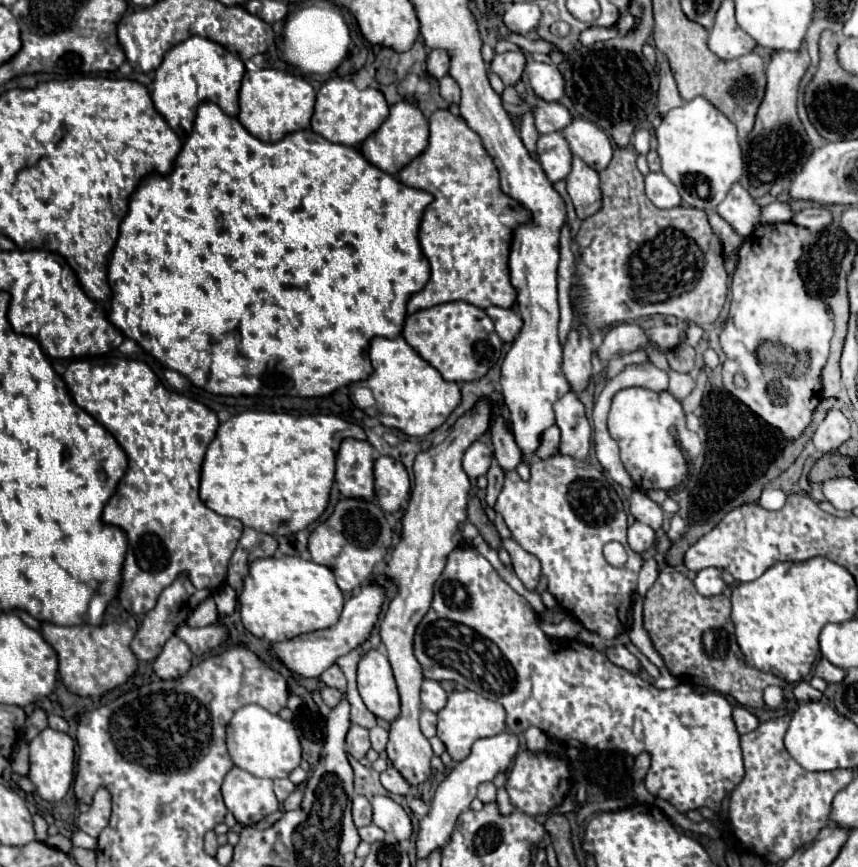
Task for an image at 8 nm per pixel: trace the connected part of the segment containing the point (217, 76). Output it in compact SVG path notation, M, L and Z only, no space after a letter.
M190 37L166 51L160 67L156 69L152 83L154 107L168 121L174 133L180 139L186 139L194 125L196 107L202 101L218 103L218 107L226 115L238 115L238 89L244 71L244 63L236 59L230 51L226 51L222 45L204 37Z

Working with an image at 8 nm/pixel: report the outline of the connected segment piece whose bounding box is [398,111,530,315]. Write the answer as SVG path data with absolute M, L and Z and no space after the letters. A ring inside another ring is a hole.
M434 111L430 115L428 147L398 173L398 179L408 187L422 189L434 195L434 201L426 207L420 223L420 247L430 261L432 273L426 287L410 297L406 307L408 315L450 301L466 301L476 305L478 309L488 309L492 305L512 307L512 303L516 301L516 289L512 287L508 275L508 251L514 227L528 221L530 215L514 199L506 197L500 191L498 169L482 147L480 135L474 133L466 125L466 121L454 117L450 111Z

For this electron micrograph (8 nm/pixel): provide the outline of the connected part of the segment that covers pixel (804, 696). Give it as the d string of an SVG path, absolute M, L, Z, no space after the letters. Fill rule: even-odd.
M800 681L796 687L794 687L794 695L799 702L821 700L823 693L810 687L810 683L807 681Z

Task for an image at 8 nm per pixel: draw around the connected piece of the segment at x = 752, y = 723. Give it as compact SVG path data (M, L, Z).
M740 705L734 707L734 723L736 723L736 729L738 729L740 735L750 733L750 731L754 731L760 725L758 717L752 715L746 707L740 707Z

